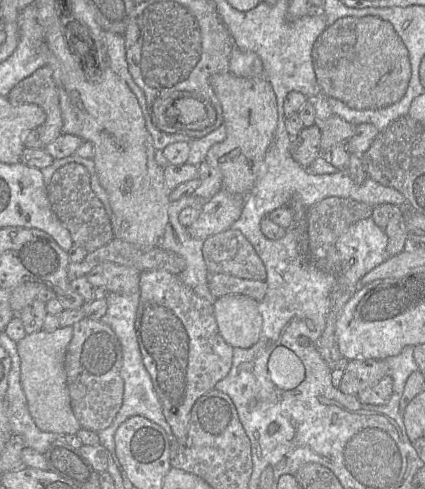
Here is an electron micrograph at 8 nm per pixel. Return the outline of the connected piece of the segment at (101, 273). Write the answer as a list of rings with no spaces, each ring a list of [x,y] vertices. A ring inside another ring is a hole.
[[[103,262],[94,267],[87,275],[94,287],[105,288],[108,292],[133,294],[139,292],[140,271],[113,262]]]

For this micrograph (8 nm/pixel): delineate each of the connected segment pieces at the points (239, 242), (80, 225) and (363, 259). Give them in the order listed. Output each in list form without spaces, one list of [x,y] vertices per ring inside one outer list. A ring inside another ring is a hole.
[[[230,228],[208,237],[203,242],[202,253],[210,274],[266,282],[267,272],[262,260],[239,230]]]
[[[75,162],[61,166],[53,174],[46,190],[52,210],[70,232],[74,244],[89,253],[105,246],[114,238],[111,219],[91,188],[90,175],[85,166]]]
[[[372,217],[352,224],[336,244],[343,261],[343,274],[349,282],[360,283],[368,272],[386,261],[390,257],[387,245],[386,233]]]

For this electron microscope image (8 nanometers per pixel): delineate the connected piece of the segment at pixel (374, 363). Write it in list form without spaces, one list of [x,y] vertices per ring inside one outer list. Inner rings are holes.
[[[349,360],[338,388],[344,394],[356,396],[366,388],[377,384],[386,375],[388,365],[384,360]]]

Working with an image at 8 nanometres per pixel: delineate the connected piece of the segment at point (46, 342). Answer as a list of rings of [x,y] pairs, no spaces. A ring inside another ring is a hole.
[[[59,327],[52,332],[42,329],[27,334],[17,343],[21,360],[21,385],[28,409],[36,426],[44,432],[77,434],[82,428],[70,406],[65,372],[65,356],[73,337],[73,327]]]

